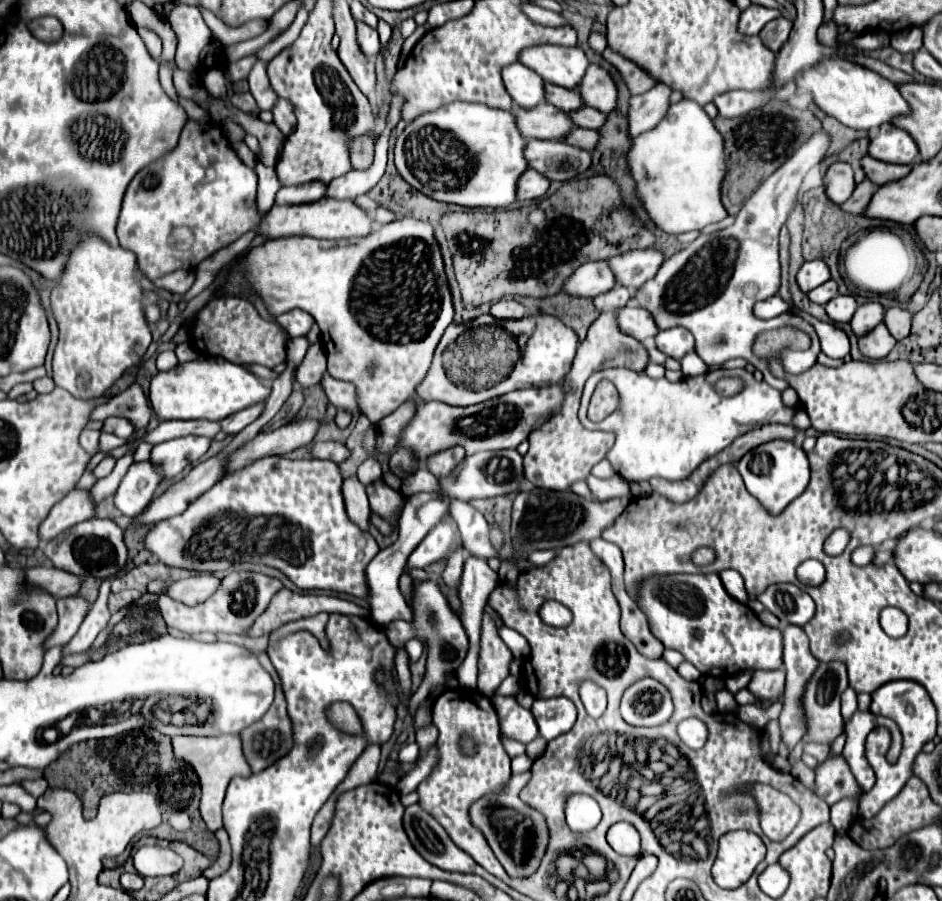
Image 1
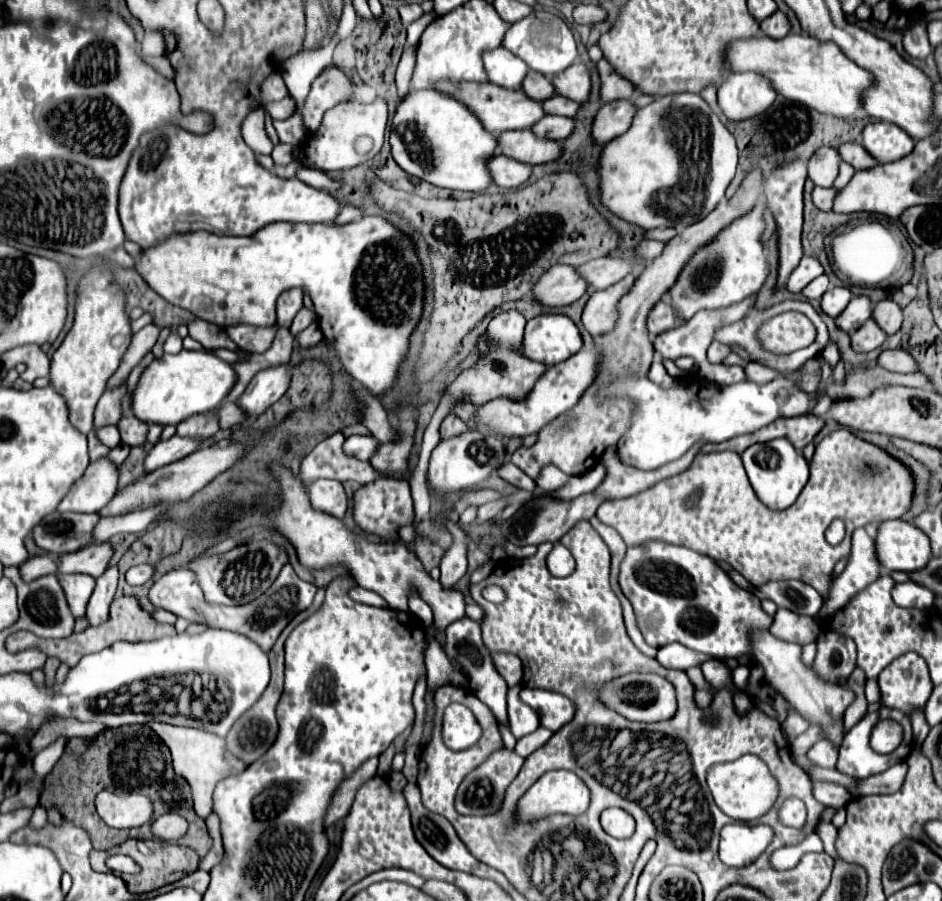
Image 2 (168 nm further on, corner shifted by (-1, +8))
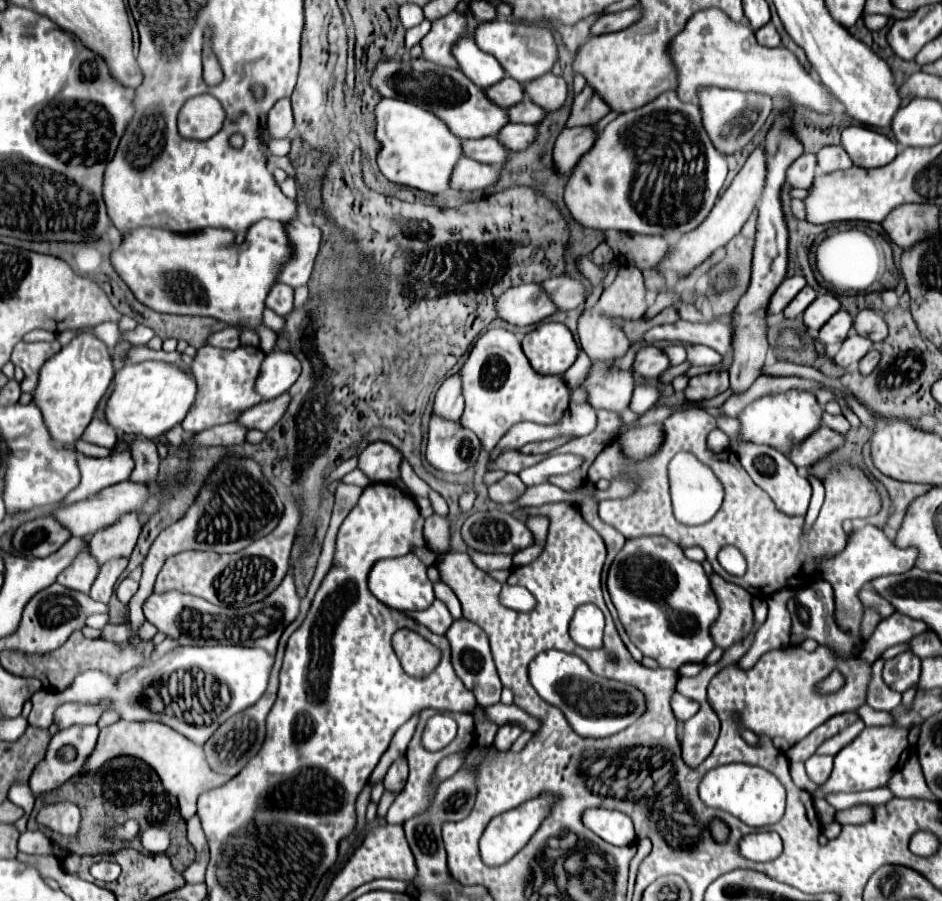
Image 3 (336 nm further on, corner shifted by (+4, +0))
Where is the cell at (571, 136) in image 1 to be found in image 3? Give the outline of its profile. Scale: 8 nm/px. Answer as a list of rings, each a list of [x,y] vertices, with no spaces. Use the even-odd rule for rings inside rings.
[[[512,122],[500,128],[500,132],[496,134],[496,138],[504,144],[504,148],[512,152],[526,148],[526,144],[534,140],[534,136],[536,136],[536,128],[526,124],[512,124]]]

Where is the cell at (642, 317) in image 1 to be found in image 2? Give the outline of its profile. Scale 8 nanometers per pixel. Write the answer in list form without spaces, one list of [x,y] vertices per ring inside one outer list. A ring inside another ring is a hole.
[[[663,300],[657,302],[653,306],[653,312],[649,312],[649,320],[647,320],[647,330],[651,336],[657,336],[661,332],[667,332],[671,328],[677,326],[677,318],[673,314],[673,308],[669,304],[665,304]]]

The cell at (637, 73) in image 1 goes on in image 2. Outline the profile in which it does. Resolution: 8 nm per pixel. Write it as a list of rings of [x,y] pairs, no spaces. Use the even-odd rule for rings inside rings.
[[[601,58],[597,62],[599,76],[601,76],[601,98],[603,102],[619,100],[619,98],[631,98],[635,92],[635,84],[621,78],[621,74],[609,64],[609,60]]]

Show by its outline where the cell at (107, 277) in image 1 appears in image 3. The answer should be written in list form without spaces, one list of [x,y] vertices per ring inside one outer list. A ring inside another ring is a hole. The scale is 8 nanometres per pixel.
[[[80,334],[58,354],[54,354],[40,370],[40,380],[32,402],[40,408],[46,428],[56,442],[74,444],[90,424],[94,410],[106,394],[114,376],[112,354],[104,342],[92,334]]]

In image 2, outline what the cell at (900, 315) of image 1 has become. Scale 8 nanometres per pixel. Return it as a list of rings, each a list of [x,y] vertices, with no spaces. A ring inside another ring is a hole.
[[[883,300],[883,302],[875,304],[875,308],[873,308],[873,320],[877,324],[881,324],[881,328],[891,336],[891,334],[899,332],[901,324],[903,324],[903,310],[899,308],[897,302]]]

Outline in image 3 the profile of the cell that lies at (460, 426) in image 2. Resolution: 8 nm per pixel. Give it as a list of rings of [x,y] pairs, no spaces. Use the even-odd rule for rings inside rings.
[[[458,372],[448,376],[438,388],[434,410],[438,416],[446,420],[460,420],[462,410],[464,410],[464,396],[462,396],[462,380]]]

